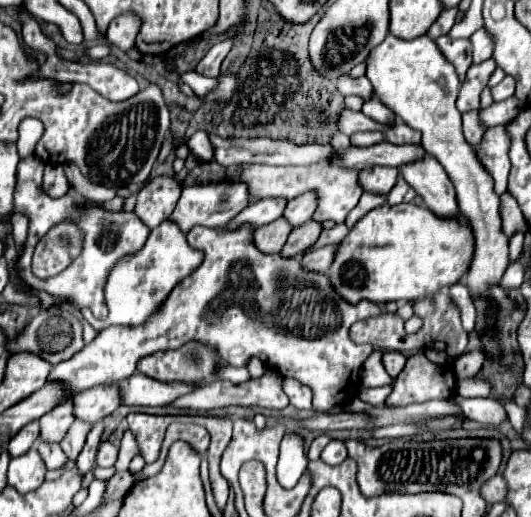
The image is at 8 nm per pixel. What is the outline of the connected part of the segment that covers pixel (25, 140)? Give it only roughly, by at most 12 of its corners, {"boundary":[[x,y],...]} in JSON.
{"boundary":[[24,118],[18,126],[20,158],[32,156],[44,132],[36,118]]}

